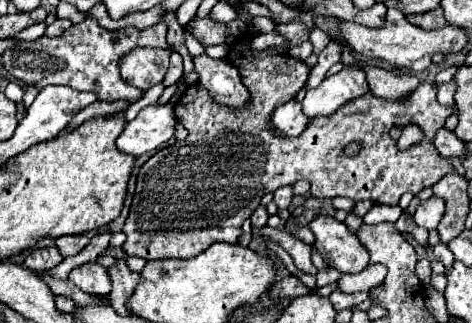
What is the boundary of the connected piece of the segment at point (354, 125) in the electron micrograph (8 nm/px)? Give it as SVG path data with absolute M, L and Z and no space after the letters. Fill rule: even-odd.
M234 44L228 52L228 60L240 70L242 82L250 86L250 94L254 94L254 106L250 110L222 110L222 106L214 104L210 94L202 90L202 86L190 86L178 104L174 106L178 122L186 122L188 138L184 142L168 144L160 148L138 172L136 192L130 206L130 214L124 224L126 242L122 250L128 256L140 256L144 260L164 260L164 258L194 258L202 250L206 250L214 242L230 242L236 244L242 234L242 222L250 218L250 214L260 206L260 198L266 192L276 192L282 186L290 186L298 180L308 180L312 184L312 196L316 198L334 198L348 196L354 202L370 200L374 204L398 206L398 200L404 192L418 194L422 188L434 186L442 174L452 170L452 164L442 158L434 144L434 130L444 126L444 120L454 112L436 102L436 86L422 82L414 94L404 98L402 102L392 102L384 98L376 98L368 92L356 102L348 102L334 114L334 118L314 118L310 126L298 138L282 138L274 134L270 114L286 104L292 96L296 96L305 87L310 75L310 68L292 56L270 56L266 50L252 52L240 44ZM406 122L416 122L424 130L424 140L406 152L400 152L396 142L388 136L394 124L404 126ZM350 142L362 142L362 152L354 158L344 156L344 146Z

